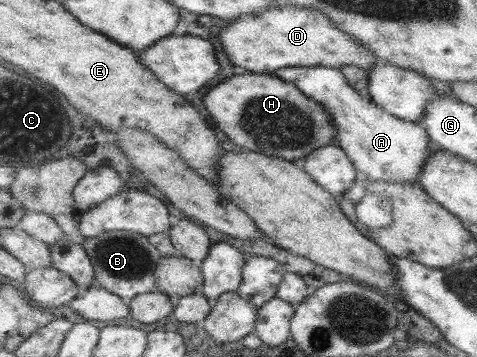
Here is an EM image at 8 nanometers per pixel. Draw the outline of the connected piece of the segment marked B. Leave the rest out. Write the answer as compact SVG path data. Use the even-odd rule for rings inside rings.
M112 230L82 242L94 263L96 284L120 296L130 304L136 296L147 292L159 292L156 270L164 254L148 236L130 230Z

